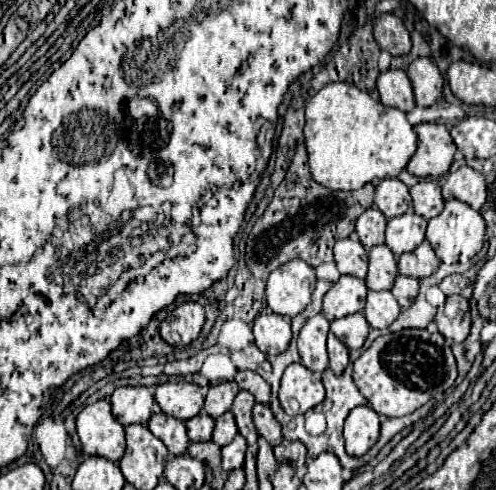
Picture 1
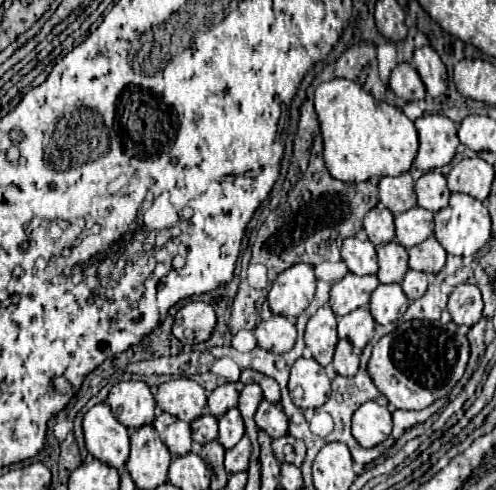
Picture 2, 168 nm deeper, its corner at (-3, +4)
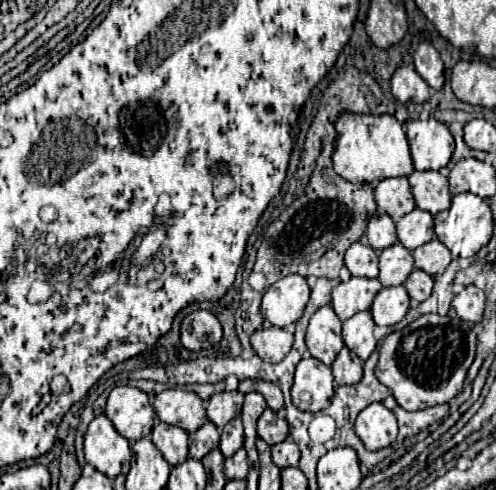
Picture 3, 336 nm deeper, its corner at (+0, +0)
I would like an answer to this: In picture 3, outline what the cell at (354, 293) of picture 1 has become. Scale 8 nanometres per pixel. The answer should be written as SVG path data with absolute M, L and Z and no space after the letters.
M351 277L347 283L339 283L331 293L331 307L335 315L345 321L359 311L369 311L375 295L381 291L377 279Z

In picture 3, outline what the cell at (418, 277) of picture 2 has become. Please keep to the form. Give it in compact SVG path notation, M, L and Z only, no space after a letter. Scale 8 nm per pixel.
M413 269L413 273L403 283L403 287L407 289L407 293L409 293L411 299L425 301L431 295L431 289L433 289L433 277L427 275L427 273L423 273L421 269Z

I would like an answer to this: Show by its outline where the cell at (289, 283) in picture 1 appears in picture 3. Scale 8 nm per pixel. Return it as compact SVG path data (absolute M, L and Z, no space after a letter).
M287 275L279 279L263 295L263 317L269 319L275 327L287 327L299 321L309 301L309 293L307 279L301 275Z

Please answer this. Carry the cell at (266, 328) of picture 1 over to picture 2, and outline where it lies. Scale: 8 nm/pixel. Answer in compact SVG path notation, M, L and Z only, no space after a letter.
M272 315L270 319L262 321L254 329L258 347L272 351L272 353L286 353L294 347L296 341L296 327L294 321L282 317L282 315Z

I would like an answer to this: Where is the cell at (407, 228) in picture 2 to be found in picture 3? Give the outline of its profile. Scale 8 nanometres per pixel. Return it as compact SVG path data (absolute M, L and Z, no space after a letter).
M413 209L397 221L397 239L403 247L413 251L415 247L431 241L435 237L433 217L427 211Z

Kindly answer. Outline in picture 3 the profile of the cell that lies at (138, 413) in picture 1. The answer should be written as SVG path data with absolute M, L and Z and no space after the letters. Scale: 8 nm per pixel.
M115 387L107 397L105 415L111 419L115 429L133 443L151 433L155 411L147 393L141 389Z

